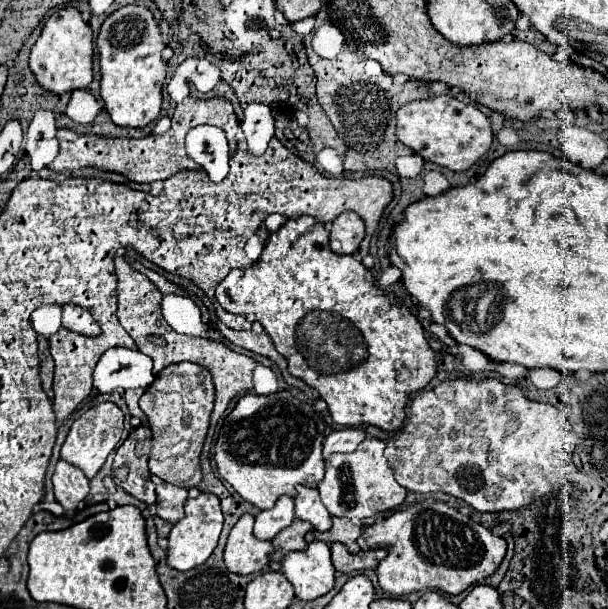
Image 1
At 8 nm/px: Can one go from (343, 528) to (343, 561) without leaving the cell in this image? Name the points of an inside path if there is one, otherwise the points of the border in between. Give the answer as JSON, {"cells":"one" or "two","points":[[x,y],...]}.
{"cells":"two","points":[[330,545],[334,542],[339,542],[346,546],[346,548],[348,548],[348,550],[352,554],[358,554]]}

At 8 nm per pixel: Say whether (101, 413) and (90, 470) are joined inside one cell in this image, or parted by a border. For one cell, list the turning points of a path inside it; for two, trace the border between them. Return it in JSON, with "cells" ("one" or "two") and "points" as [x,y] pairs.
{"cells":"one","points":[[94,449],[86,459]]}

